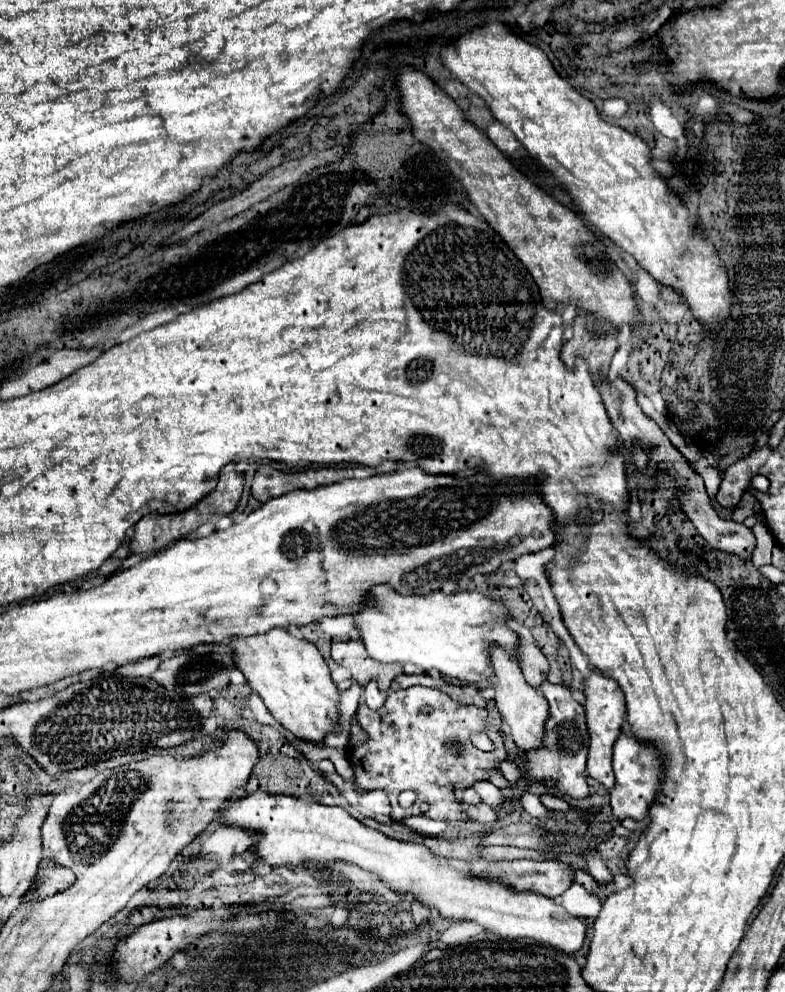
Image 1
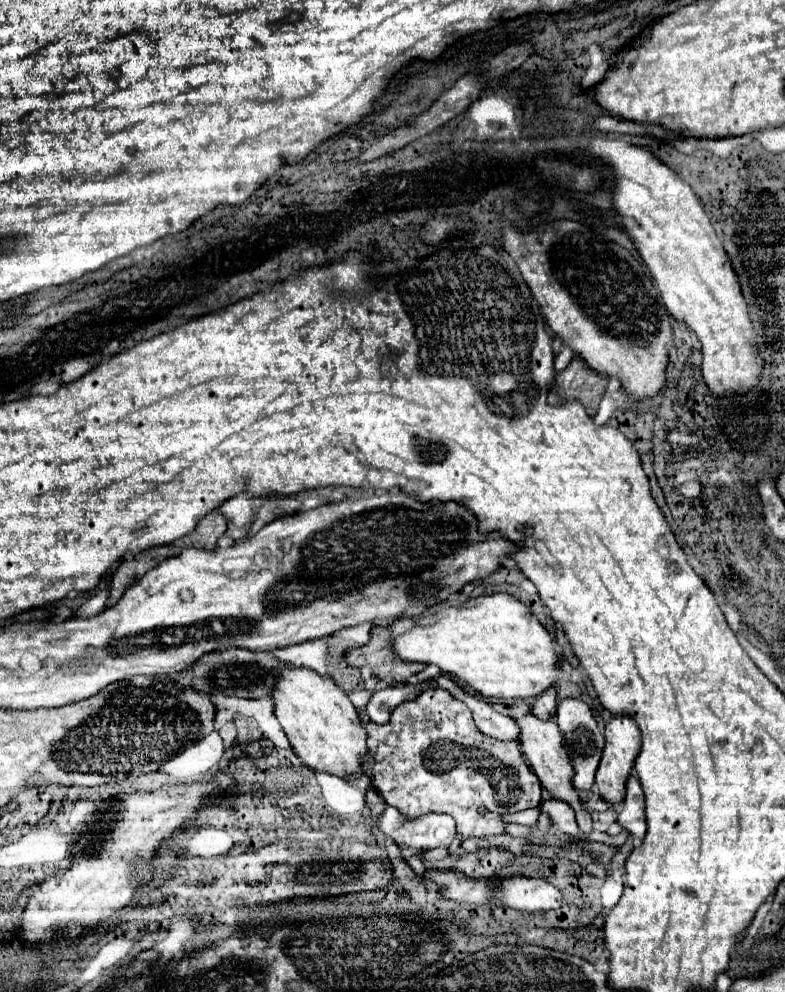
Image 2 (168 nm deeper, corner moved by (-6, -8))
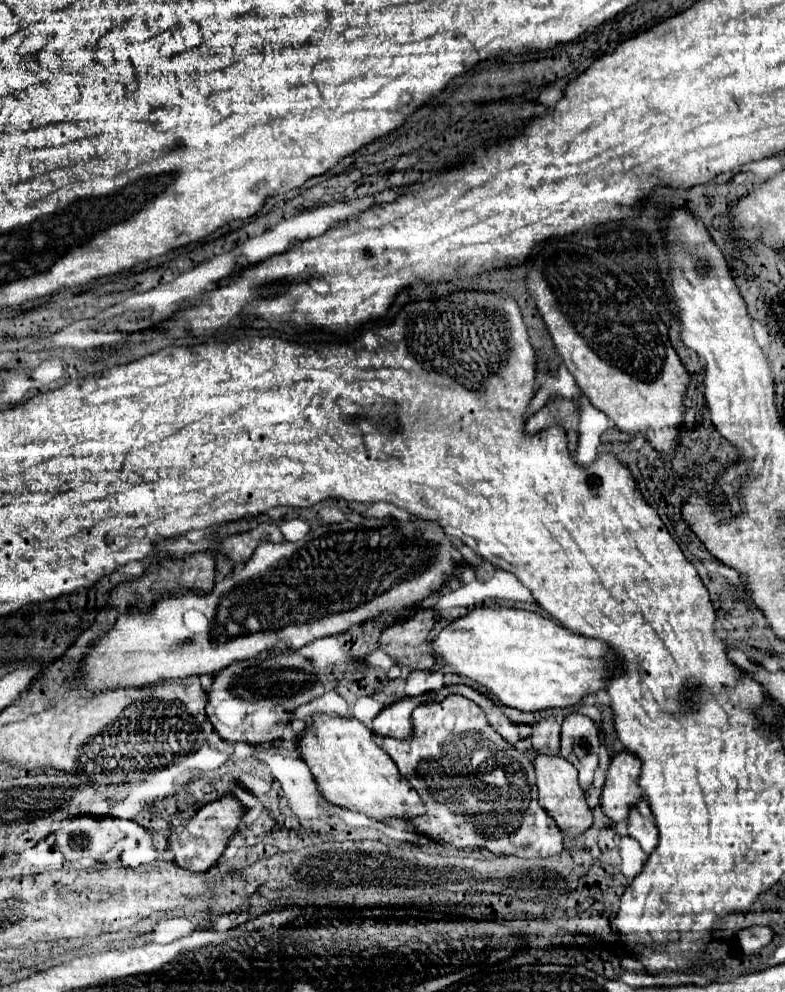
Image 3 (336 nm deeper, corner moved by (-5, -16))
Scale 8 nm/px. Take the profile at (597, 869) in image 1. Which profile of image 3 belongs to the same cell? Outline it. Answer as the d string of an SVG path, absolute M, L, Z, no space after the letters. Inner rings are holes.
M536 752L534 768L536 768L538 800L542 808L554 818L560 830L576 837L590 828L593 824L593 815L584 800L584 792L578 786L578 770L562 756L548 756L544 752Z

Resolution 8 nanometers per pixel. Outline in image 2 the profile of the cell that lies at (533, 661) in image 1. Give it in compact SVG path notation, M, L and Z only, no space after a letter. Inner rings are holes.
M549 688L549 692L543 692L535 700L531 712L537 718L553 718L555 716L555 710L557 710L557 694L555 694L555 688Z

